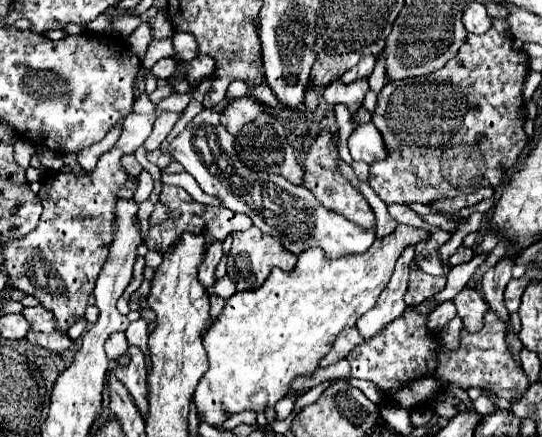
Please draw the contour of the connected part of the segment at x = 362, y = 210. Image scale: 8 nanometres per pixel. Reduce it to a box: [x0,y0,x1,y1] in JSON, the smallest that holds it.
[304,131,374,229]

